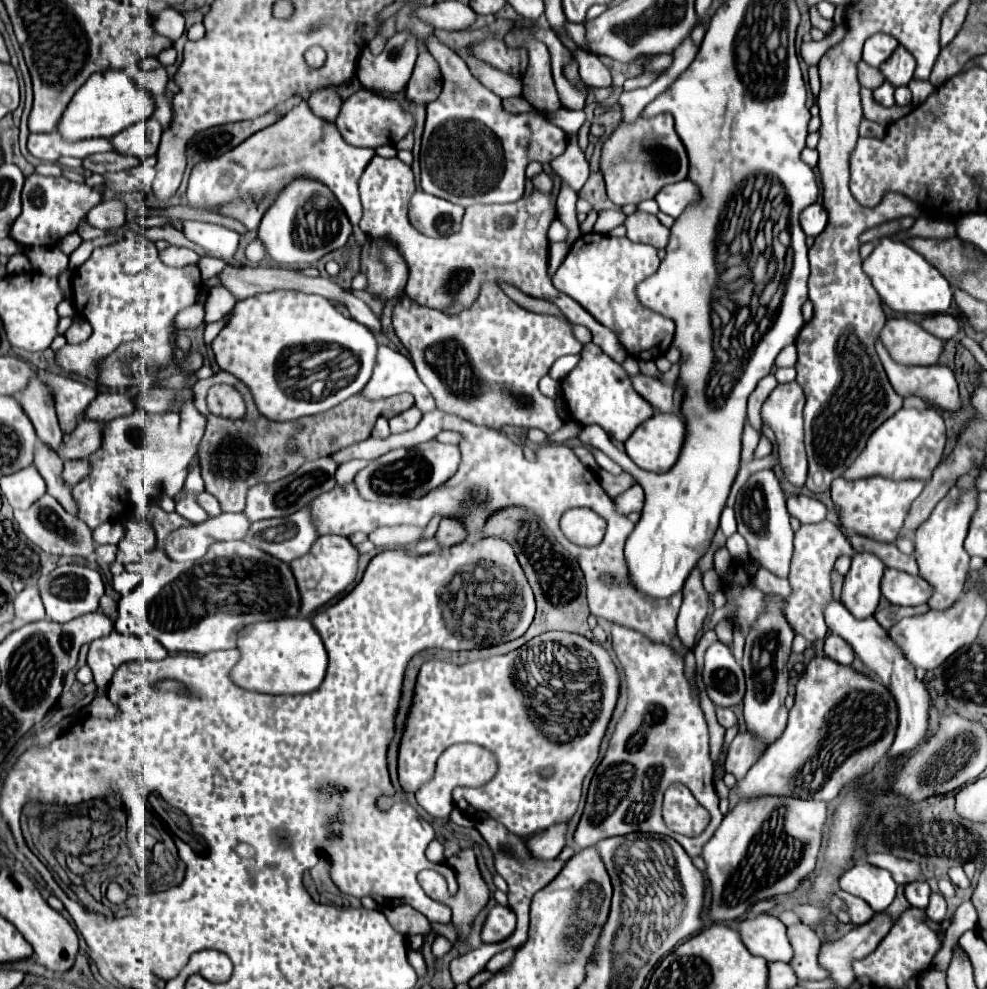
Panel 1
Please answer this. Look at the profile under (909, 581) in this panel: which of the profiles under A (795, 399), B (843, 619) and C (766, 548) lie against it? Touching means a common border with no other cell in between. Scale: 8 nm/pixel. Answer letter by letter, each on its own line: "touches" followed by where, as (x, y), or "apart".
A: apart
B: apart
C: apart

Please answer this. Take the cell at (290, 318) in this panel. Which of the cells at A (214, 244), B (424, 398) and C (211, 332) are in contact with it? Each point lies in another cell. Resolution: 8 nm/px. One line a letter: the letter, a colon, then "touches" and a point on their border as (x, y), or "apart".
A: apart
B: touches (372, 370)
C: touches (220, 331)

